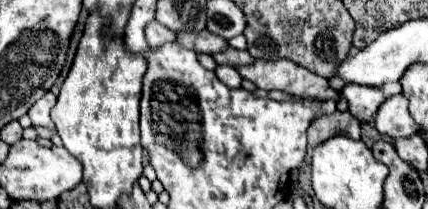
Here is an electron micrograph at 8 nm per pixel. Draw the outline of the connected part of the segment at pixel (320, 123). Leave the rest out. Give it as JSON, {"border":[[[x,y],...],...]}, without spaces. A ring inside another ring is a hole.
{"border":[[[335,112],[335,114],[329,114],[329,116],[317,118],[311,124],[311,130],[307,134],[309,142],[307,142],[305,162],[307,164],[311,162],[311,152],[313,152],[315,146],[319,146],[327,138],[333,138],[333,136],[339,136],[339,134],[345,134],[345,136],[349,136],[353,140],[359,140],[361,126],[359,126],[359,122],[349,112]]]}

